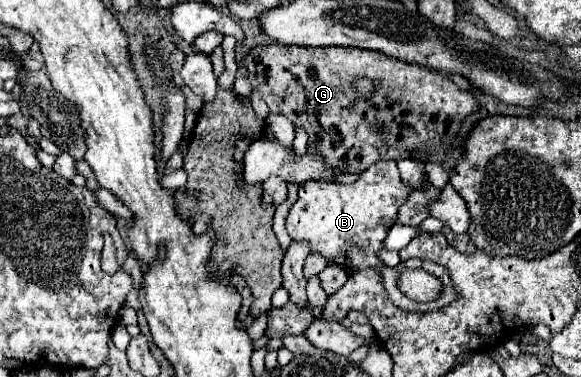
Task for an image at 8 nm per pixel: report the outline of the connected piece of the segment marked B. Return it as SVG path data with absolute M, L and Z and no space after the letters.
M377 161L351 185L339 183L313 183L299 187L299 199L291 207L287 217L287 233L293 241L307 241L309 253L319 253L327 259L329 265L343 267L347 271L375 269L381 273L381 283L391 297L393 305L407 309L411 299L407 299L397 287L397 269L389 269L379 257L377 251L383 249L383 239L389 229L397 223L399 207L407 201L409 193L415 187L409 187L401 181L395 161Z

